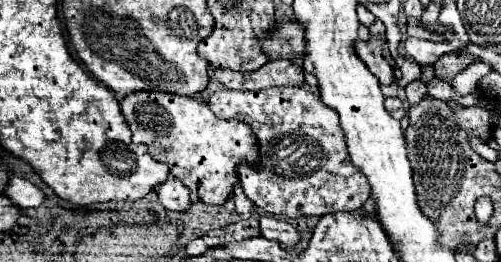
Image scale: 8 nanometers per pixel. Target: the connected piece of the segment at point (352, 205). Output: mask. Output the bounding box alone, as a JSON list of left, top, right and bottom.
[208,87,370,215]

